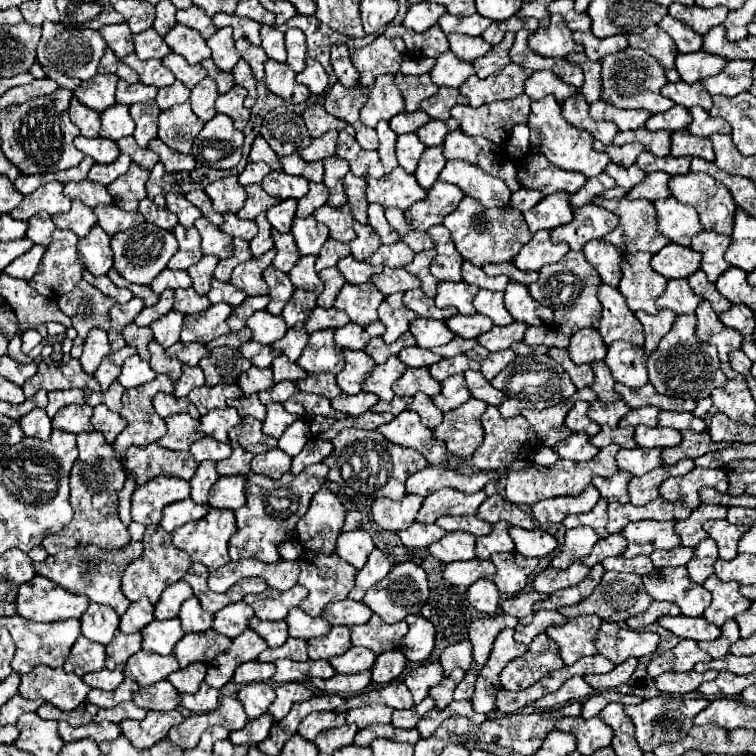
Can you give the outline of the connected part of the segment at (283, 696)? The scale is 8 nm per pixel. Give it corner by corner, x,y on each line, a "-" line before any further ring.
288,682
288,684
282,684
276,688
276,700
270,704
270,712
274,716
274,720
282,720
290,708
298,702
304,702
304,700
310,700
312,698
312,692
300,684
300,682

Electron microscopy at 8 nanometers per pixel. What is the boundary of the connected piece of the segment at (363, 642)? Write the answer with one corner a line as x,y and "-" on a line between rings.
372,616
366,624
350,628
352,632
352,646
366,646
370,648
376,656
388,650
394,650
400,646
400,640
408,632
408,624
396,622
396,624
386,624
380,616

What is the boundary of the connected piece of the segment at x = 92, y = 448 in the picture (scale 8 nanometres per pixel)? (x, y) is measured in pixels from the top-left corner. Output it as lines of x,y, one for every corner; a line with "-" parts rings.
102,432
80,434
76,438
76,444
80,456
70,472
70,504
74,508
74,518
60,532
46,536
42,548
48,554
56,554
60,550
86,544
96,544
106,550
122,548
130,542
128,528
118,518
118,492
124,488
126,472
120,460
116,458
112,444
106,444

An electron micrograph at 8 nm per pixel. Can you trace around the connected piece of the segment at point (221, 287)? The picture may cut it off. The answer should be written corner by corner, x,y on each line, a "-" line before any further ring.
212,280
212,288
208,292
208,298
212,304
218,304
218,302
226,302
230,306
238,306
244,302
246,294
240,290
240,288
234,288
234,284
230,282
220,282
220,280

